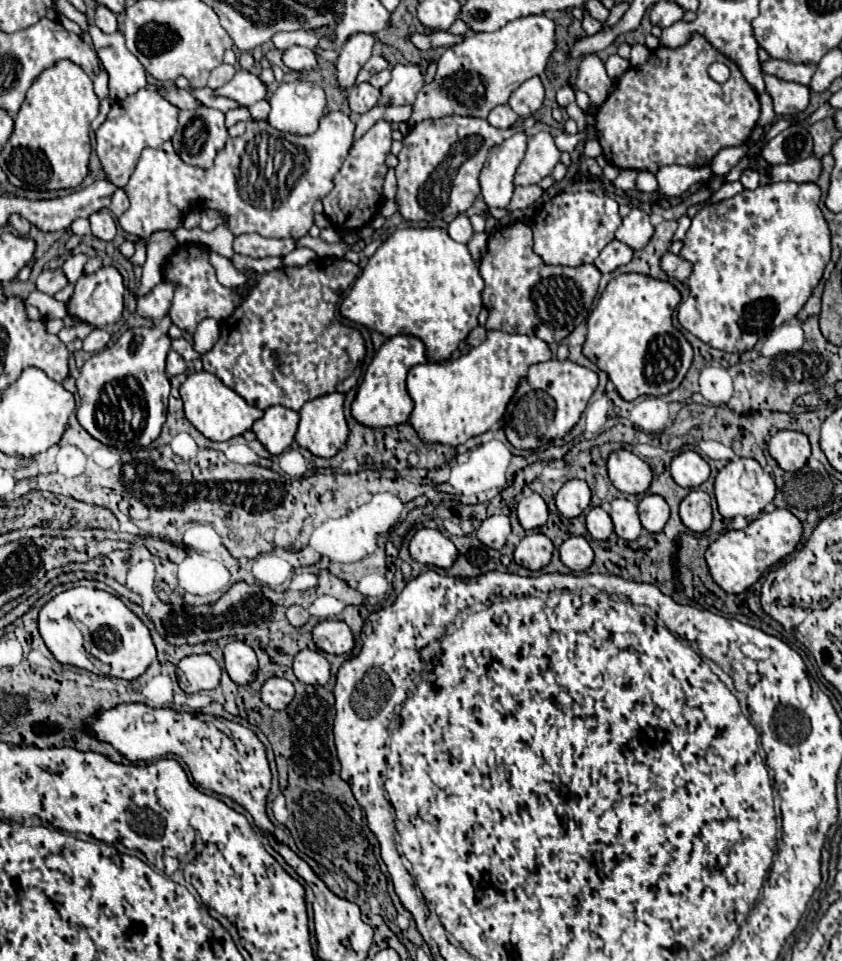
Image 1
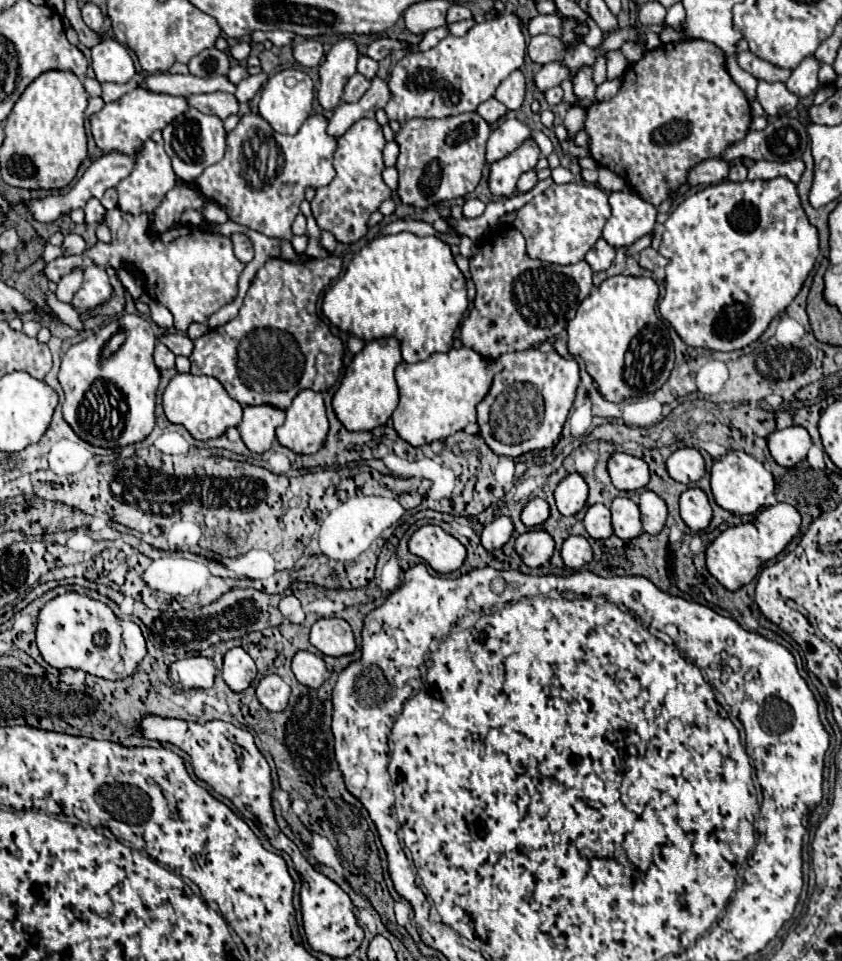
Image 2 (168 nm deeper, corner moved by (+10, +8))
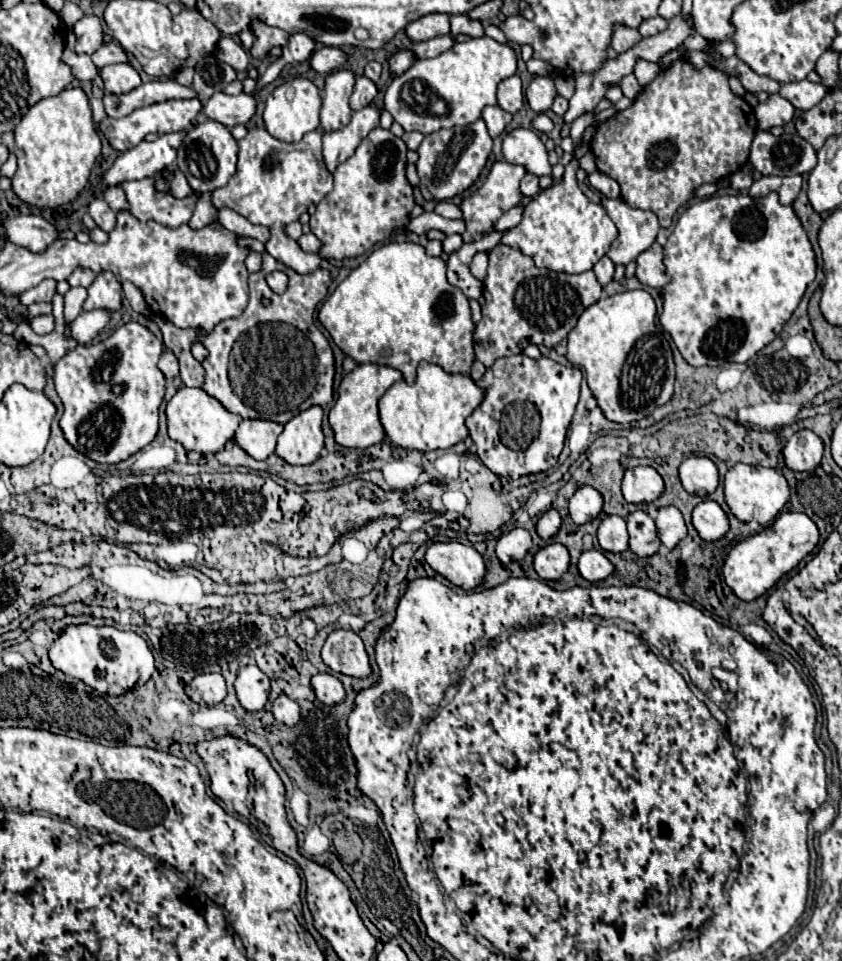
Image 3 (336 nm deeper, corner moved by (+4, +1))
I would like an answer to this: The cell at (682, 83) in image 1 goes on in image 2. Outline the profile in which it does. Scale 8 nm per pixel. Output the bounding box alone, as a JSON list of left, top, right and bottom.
[584,40,750,206]

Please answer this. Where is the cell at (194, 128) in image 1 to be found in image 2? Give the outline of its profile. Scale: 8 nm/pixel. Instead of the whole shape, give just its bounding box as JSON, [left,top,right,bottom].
[164,108,226,182]

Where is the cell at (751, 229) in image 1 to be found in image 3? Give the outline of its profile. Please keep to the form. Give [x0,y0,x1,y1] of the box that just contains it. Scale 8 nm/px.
[660,193,816,367]

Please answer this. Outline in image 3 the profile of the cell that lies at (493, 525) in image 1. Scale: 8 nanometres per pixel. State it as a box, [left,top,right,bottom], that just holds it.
[496,529,532,563]

